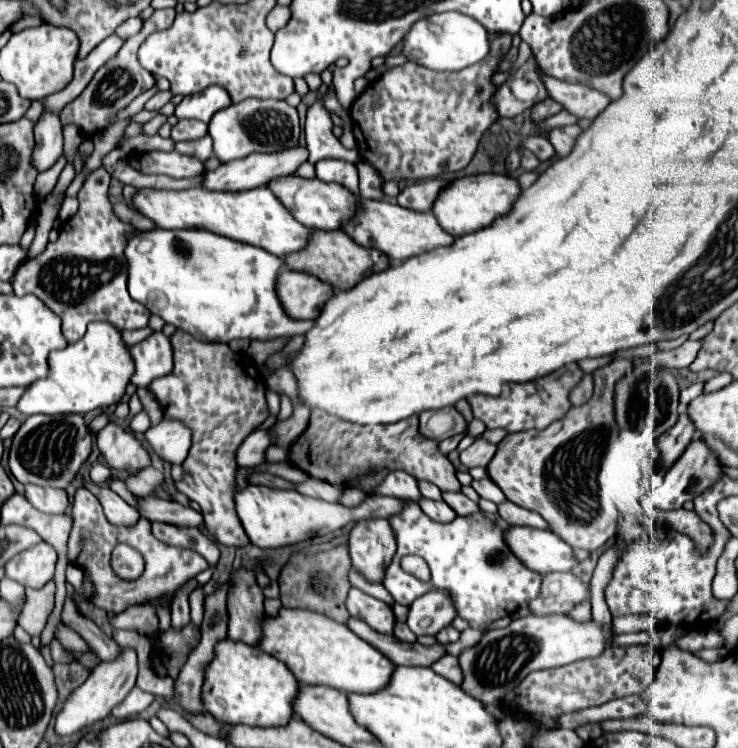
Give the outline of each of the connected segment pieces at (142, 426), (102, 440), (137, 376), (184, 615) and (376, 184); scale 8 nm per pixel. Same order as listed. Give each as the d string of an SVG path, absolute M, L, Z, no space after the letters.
M146 411L138 413L136 417L130 417L130 429L132 429L132 431L144 433L148 427L150 427L150 417L146 415Z
M108 423L96 435L96 441L110 469L134 473L134 471L150 467L148 451L138 443L138 439L134 439L132 433L124 431L116 423Z
M154 331L148 339L132 345L130 351L136 363L132 375L136 387L148 387L152 379L164 377L172 371L172 345L162 331Z
M196 579L188 581L186 585L182 585L172 601L170 613L172 613L172 627L184 627L184 623L190 623L190 605L188 605L188 595L190 591L196 587Z
M358 163L358 173L360 173L360 197L364 199L380 199L382 197L382 177L374 167L368 163Z

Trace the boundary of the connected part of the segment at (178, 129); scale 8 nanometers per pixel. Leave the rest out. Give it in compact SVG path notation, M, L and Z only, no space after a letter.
M180 119L178 125L172 129L172 139L178 141L190 141L190 139L200 139L206 135L206 123L196 121L196 119Z

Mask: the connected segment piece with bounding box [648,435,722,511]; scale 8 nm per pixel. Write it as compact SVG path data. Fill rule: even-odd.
M696 435L692 439L692 443L686 447L686 451L680 455L680 459L666 471L664 483L654 493L650 493L648 499L652 499L654 507L664 509L664 511L680 509L684 505L684 501L692 501L692 499L696 499L696 495L700 495L708 487L712 487L720 475L722 475L720 463L714 459L714 455L706 447L706 443L700 439L700 435Z

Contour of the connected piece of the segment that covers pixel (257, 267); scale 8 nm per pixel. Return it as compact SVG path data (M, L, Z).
M152 229L132 237L124 255L128 259L130 297L194 339L270 341L292 335L294 325L300 325L300 335L312 327L312 321L294 321L284 313L274 291L284 261L260 247L206 229Z

